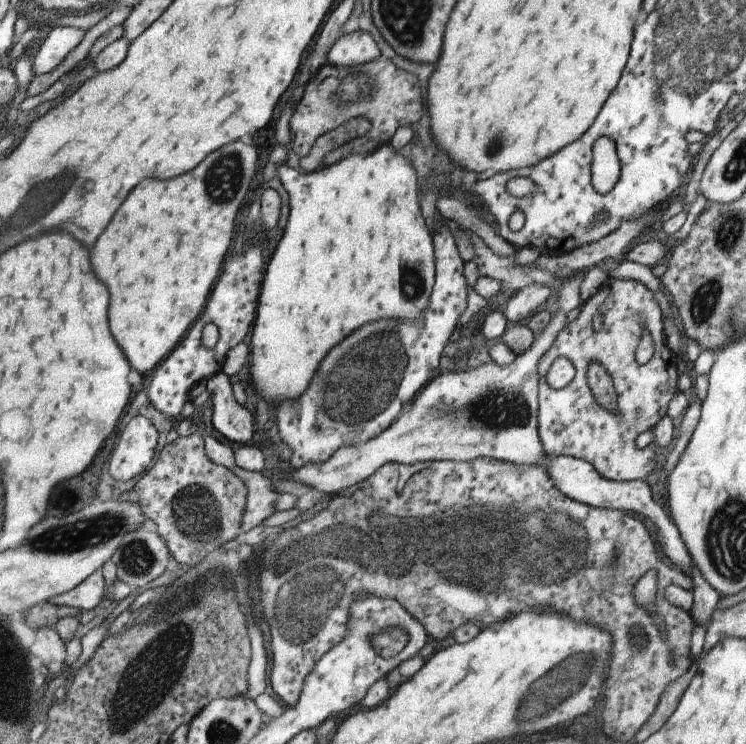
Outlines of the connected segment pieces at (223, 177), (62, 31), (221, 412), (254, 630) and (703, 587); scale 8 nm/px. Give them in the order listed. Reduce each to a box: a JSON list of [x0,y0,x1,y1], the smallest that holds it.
[[92,142,258,372],[32,26,85,75],[207,372,257,444],[246,624,269,699],[690,562,721,628]]

